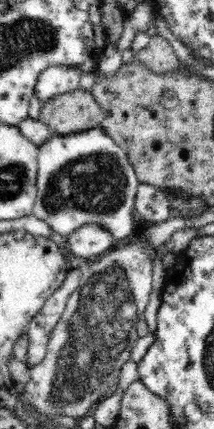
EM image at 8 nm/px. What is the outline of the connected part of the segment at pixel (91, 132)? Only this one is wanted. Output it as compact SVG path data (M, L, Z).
M102 127L50 137L37 153L37 197L34 217L42 219L54 233L67 236L76 228L96 224L112 235L116 244L140 234L144 224L136 218L136 195L139 181L127 153Z

